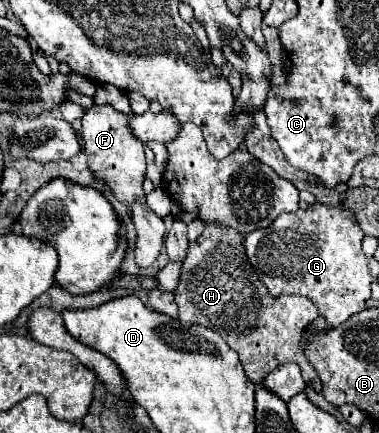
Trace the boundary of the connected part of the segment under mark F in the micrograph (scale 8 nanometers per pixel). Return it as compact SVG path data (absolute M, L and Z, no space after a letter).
M92 106L82 116L82 140L84 140L84 154L88 158L88 168L92 176L104 182L112 194L132 210L132 204L146 206L142 182L146 178L146 160L144 160L144 144L138 142L126 124L126 116L112 106Z

